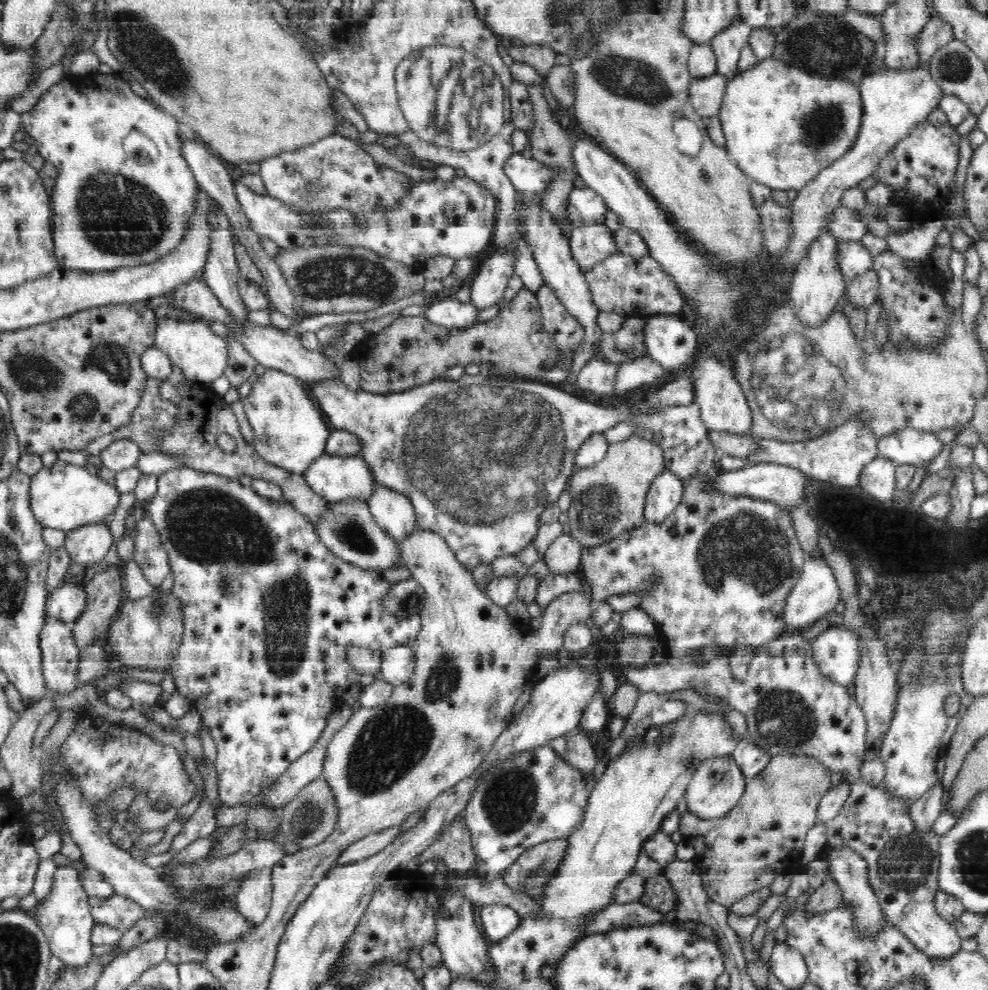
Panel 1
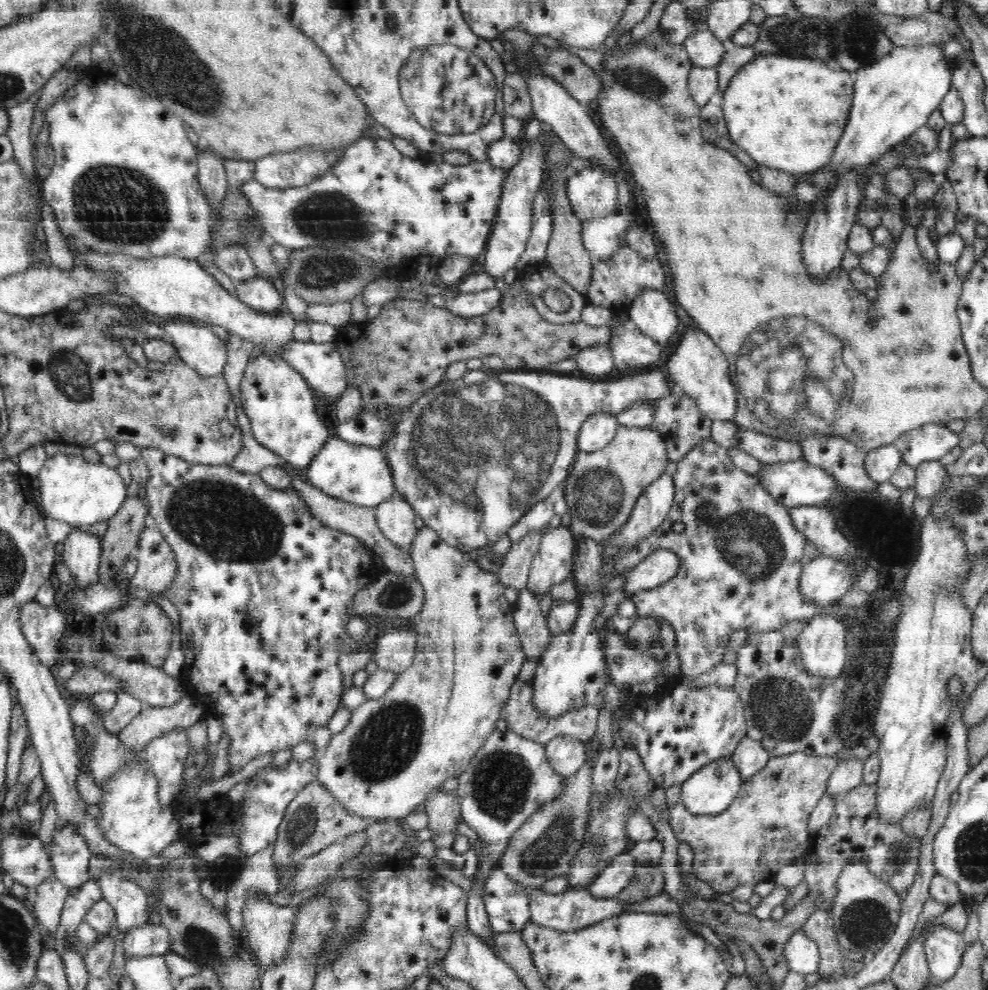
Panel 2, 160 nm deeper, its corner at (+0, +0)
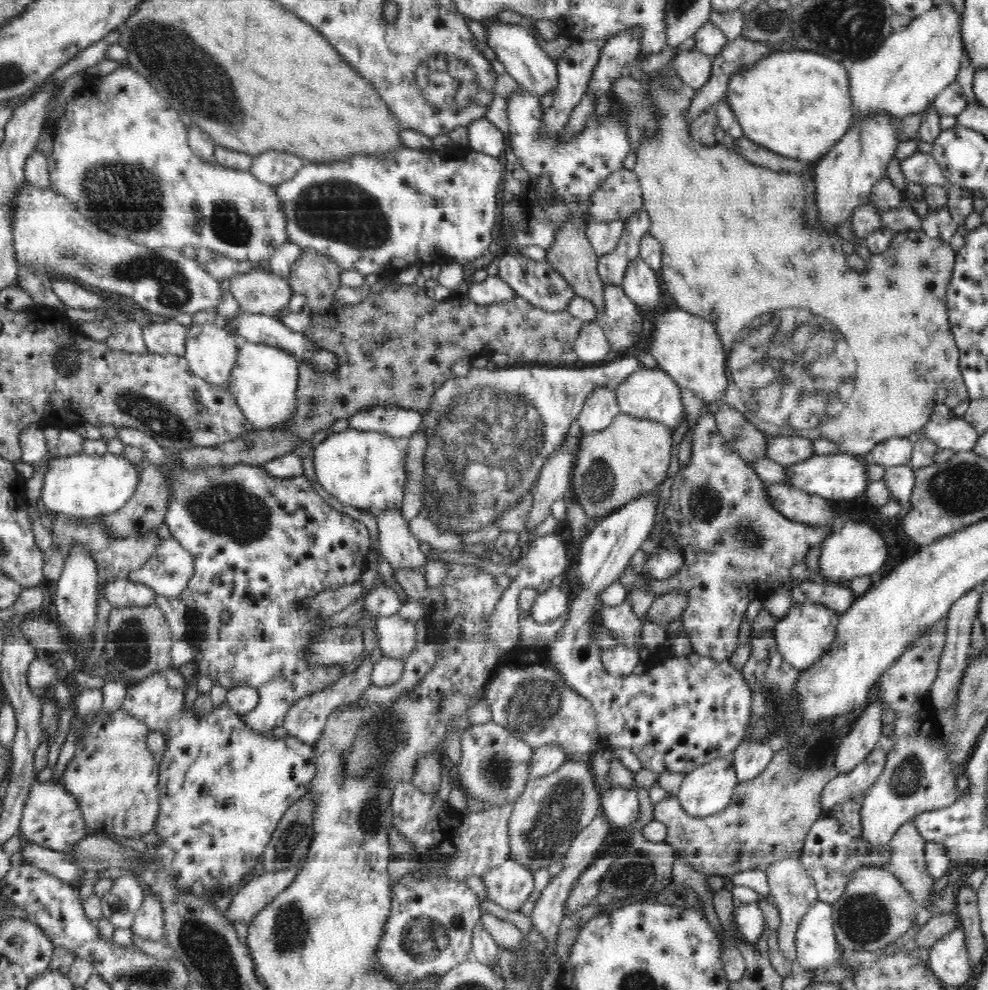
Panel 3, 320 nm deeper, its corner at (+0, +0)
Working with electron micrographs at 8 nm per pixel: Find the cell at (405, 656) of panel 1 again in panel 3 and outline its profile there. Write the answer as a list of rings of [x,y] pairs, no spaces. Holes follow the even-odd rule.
[[[400,614],[378,618],[375,630],[384,656],[405,660],[415,649],[414,624]]]

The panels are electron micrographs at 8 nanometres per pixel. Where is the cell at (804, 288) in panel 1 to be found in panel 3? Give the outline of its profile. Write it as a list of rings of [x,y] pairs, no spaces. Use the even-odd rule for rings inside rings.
[[[880,114],[866,117],[862,126],[850,127],[845,137],[814,164],[818,214],[828,228],[852,218],[857,206],[869,202],[871,190],[886,177],[886,169],[898,148],[901,122]]]

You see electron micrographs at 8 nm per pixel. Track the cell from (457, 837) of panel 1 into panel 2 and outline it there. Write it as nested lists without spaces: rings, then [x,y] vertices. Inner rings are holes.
[[[438,785],[437,789],[434,789],[433,793],[425,798],[423,806],[423,810],[429,816],[428,828],[433,832],[432,840],[435,848],[452,848],[454,839],[460,834],[454,831],[454,826],[461,817],[461,806],[456,793],[443,792],[442,787]]]

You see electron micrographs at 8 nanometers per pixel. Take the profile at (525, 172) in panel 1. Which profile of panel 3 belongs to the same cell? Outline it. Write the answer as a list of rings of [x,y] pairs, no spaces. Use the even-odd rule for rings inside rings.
[[[480,117],[478,122],[470,126],[468,139],[470,139],[469,146],[472,150],[498,158],[502,158],[508,145],[507,136],[491,124],[486,117]]]

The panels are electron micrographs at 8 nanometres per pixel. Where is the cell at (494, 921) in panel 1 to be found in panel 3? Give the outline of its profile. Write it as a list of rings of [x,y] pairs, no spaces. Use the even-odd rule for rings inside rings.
[[[510,857],[481,878],[487,888],[487,899],[510,912],[520,912],[520,907],[534,890],[532,870]]]

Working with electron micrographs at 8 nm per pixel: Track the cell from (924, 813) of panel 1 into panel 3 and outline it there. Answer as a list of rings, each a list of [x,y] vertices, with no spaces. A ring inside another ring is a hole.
[[[911,820],[905,822],[887,844],[892,853],[886,869],[896,875],[918,907],[932,911],[939,898],[934,893],[934,877],[926,866],[925,844],[916,825]]]

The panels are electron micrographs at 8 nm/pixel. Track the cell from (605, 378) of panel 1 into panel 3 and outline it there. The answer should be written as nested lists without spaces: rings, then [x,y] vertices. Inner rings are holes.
[[[598,320],[585,321],[581,326],[581,332],[577,334],[573,350],[578,360],[588,364],[604,362],[612,353],[610,341],[604,333],[604,329],[598,324]]]

